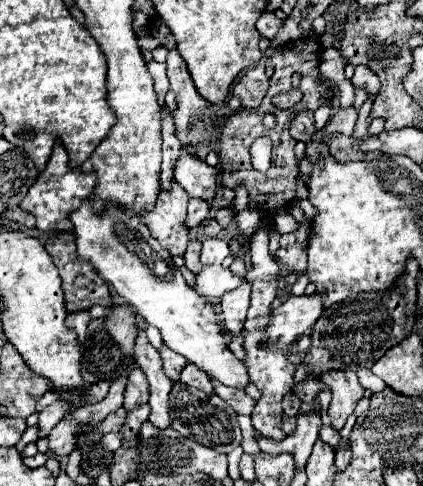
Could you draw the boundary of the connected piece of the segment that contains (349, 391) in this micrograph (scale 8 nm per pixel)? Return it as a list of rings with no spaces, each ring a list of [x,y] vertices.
[[[345,370],[323,372],[323,376],[319,378],[333,392],[333,400],[327,414],[331,418],[331,426],[339,430],[345,424],[347,416],[353,412],[355,404],[363,398],[363,386],[359,384],[355,372],[345,372]]]

